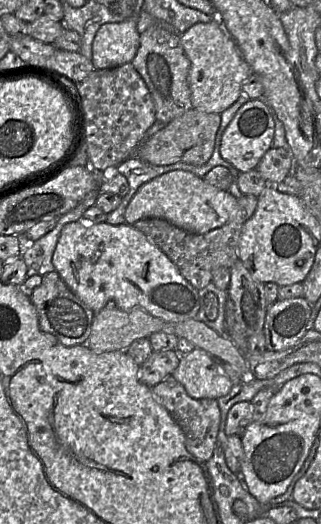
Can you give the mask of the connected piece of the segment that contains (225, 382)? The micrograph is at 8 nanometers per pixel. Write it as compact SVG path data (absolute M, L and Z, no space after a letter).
M197 347L181 355L172 375L195 399L218 399L227 395L234 385L219 361Z

